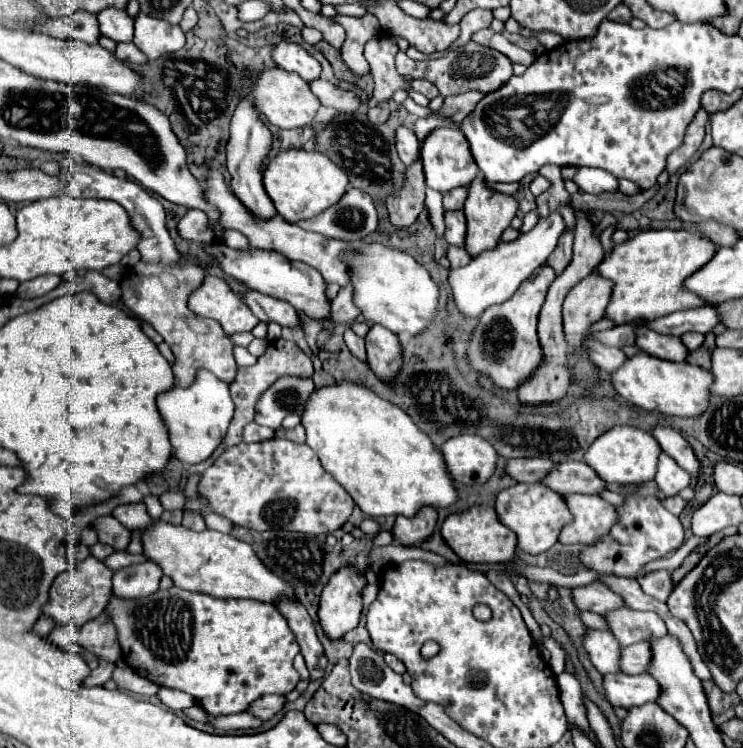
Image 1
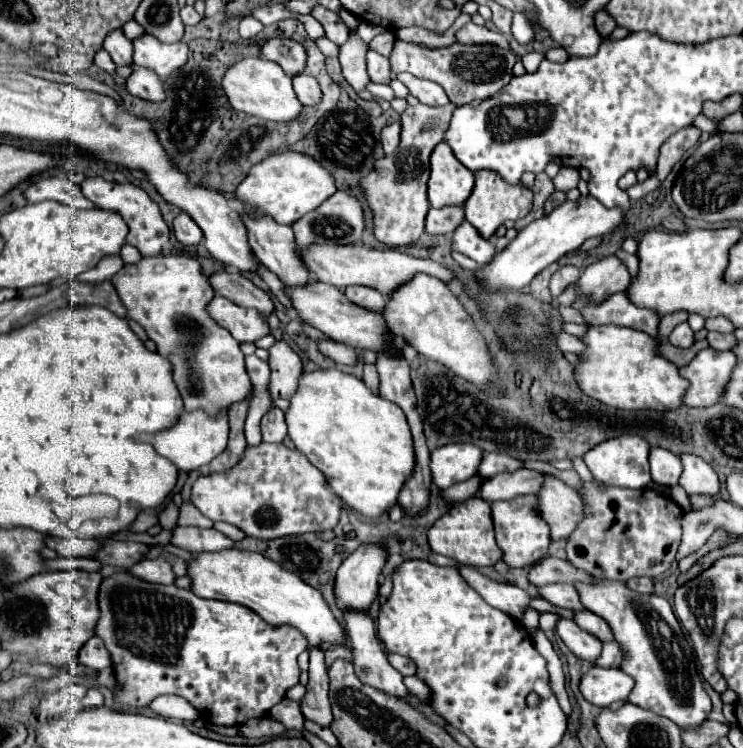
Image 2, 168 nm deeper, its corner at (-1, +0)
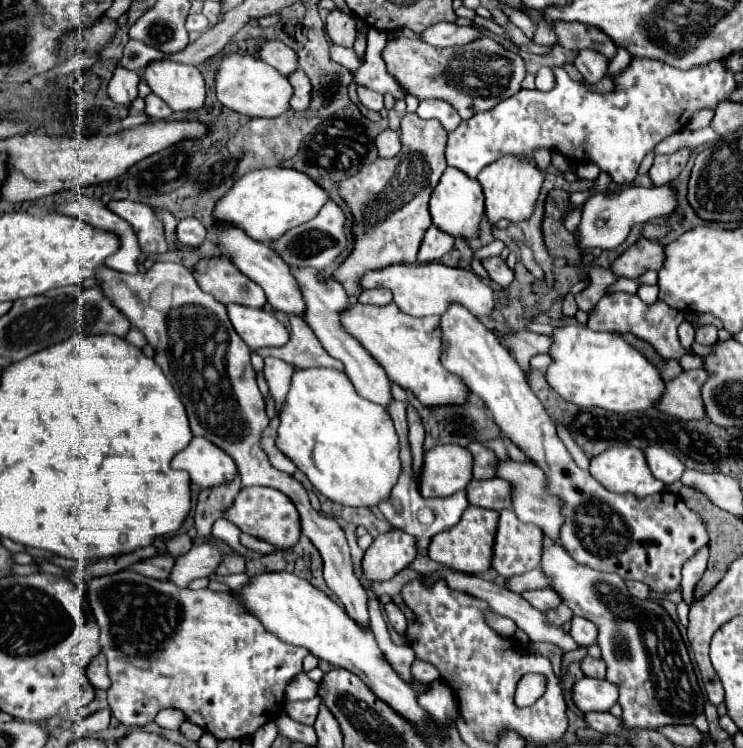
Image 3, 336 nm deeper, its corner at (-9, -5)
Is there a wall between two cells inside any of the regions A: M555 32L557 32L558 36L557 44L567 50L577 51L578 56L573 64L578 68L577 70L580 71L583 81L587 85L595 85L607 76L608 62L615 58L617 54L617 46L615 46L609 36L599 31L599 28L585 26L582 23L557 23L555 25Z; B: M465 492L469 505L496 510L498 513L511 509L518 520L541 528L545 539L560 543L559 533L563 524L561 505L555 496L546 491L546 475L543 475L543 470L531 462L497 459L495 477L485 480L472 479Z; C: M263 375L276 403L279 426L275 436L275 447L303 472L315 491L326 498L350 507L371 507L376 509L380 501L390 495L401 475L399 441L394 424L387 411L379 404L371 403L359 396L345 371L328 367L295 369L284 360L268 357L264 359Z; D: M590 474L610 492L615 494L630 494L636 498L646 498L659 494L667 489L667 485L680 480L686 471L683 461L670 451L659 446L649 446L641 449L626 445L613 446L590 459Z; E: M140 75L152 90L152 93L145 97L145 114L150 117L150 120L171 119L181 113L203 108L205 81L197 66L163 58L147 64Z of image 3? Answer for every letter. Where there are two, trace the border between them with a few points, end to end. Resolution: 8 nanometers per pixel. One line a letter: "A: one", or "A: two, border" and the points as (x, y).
A: two, border (577, 51), (585, 49), (595, 50), (607, 62)
B: two, border (494, 477), (506, 481), (510, 489), (511, 508)
C: two, border (295, 369), (291, 374), (289, 387), (278, 412)
D: two, border (643, 449), (642, 454), (645, 457), (646, 465), (651, 474), (666, 485)
E: two, border (152, 94), (160, 98), (176, 114)

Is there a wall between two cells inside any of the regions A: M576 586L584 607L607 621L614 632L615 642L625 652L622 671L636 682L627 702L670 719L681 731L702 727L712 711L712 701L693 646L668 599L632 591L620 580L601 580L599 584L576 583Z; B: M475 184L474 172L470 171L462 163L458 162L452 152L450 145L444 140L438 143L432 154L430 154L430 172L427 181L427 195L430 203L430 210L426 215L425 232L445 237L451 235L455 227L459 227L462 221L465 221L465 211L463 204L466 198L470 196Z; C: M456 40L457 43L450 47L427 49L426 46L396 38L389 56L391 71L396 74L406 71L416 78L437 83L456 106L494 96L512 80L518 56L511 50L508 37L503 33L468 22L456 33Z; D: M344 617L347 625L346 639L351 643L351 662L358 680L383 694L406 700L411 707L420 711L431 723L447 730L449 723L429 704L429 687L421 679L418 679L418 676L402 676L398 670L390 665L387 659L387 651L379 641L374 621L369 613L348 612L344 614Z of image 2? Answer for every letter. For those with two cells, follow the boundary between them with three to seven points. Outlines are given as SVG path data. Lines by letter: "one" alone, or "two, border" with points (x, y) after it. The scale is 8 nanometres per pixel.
A: one
B: two, border (430, 206), (440, 207), (447, 204), (459, 204), (462, 206)
C: two, border (457, 42), (464, 44), (489, 43), (510, 50)
D: two, border (403, 676), (403, 684), (413, 694), (428, 703)

